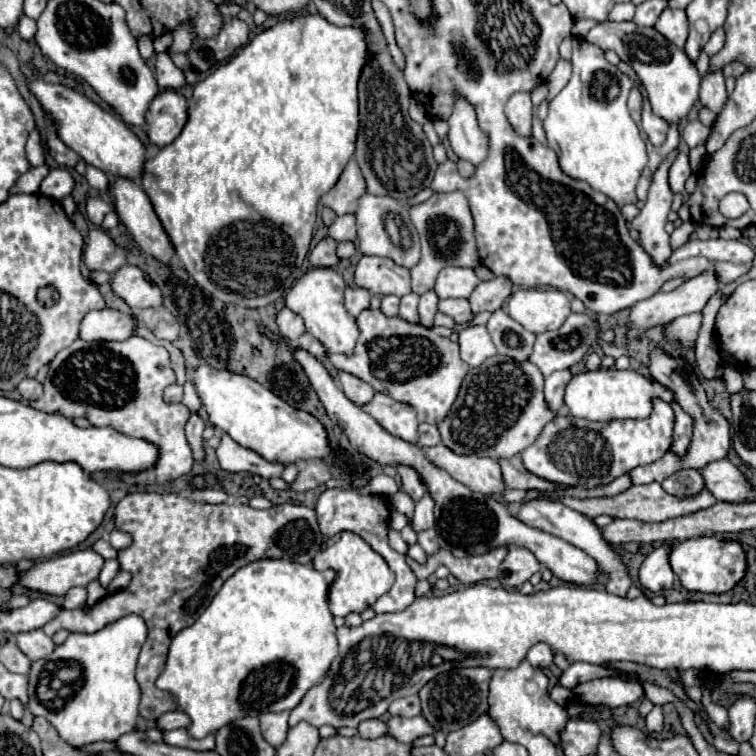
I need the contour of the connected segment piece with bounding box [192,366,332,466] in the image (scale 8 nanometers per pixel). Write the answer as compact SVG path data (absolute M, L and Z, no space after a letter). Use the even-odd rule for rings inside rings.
M200 366L194 370L192 380L210 422L222 432L230 434L230 438L240 446L258 452L268 462L288 466L298 460L322 460L332 452L326 428L320 424L320 420L316 420L316 416L292 408L256 380L232 374L228 370L214 370L210 366Z

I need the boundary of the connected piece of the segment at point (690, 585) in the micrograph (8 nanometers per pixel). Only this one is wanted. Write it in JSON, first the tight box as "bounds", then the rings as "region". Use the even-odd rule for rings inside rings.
{"bounds":[670,536,748,594],"region":[[[700,536],[700,538],[674,542],[670,564],[686,590],[696,590],[706,594],[730,592],[746,576],[746,570],[748,570],[746,552],[740,546],[740,542],[720,540],[716,536]]]}

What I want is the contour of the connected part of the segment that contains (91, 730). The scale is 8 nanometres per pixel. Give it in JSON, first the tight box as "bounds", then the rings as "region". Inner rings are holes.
{"bounds":[28,616,146,748],"region":[[[124,616],[106,628],[94,634],[70,634],[64,644],[56,646],[56,650],[34,664],[30,672],[30,700],[28,710],[34,716],[44,716],[74,748],[82,748],[100,740],[118,740],[120,736],[132,732],[138,720],[138,704],[140,704],[140,686],[134,678],[136,660],[142,644],[146,642],[146,622],[136,616]],[[44,662],[64,662],[70,664],[70,678],[66,684],[72,684],[72,692],[64,700],[64,706],[58,710],[48,710],[36,698],[38,674]]]}

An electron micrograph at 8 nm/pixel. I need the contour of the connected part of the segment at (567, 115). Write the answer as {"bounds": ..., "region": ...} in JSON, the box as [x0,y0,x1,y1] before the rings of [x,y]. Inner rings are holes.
{"bounds":[544,38,648,206],"region":[[[572,38],[572,78],[564,86],[564,90],[548,104],[548,116],[544,120],[544,130],[548,138],[546,144],[558,154],[562,172],[576,180],[588,182],[594,190],[606,194],[618,206],[636,204],[638,198],[634,188],[648,162],[646,144],[626,108],[628,92],[634,86],[636,86],[634,80],[630,80],[626,74],[622,74],[616,66],[612,66],[606,60],[602,48],[596,48],[596,44],[586,42],[584,38]]]}

